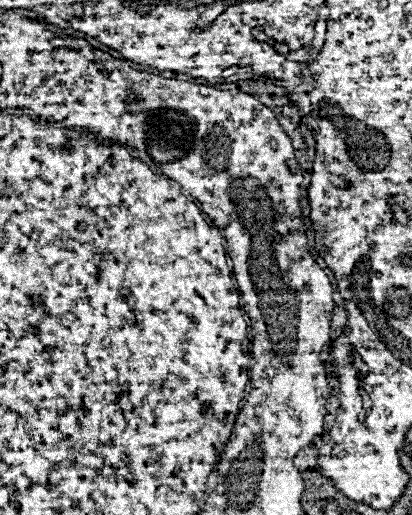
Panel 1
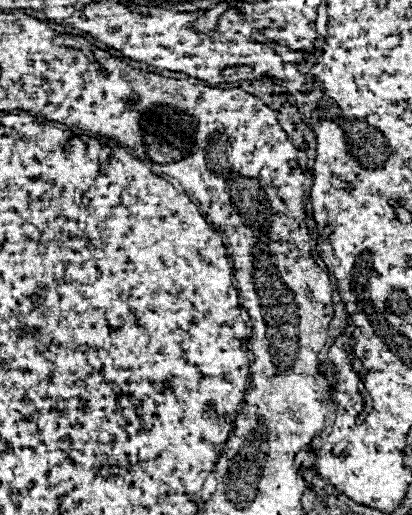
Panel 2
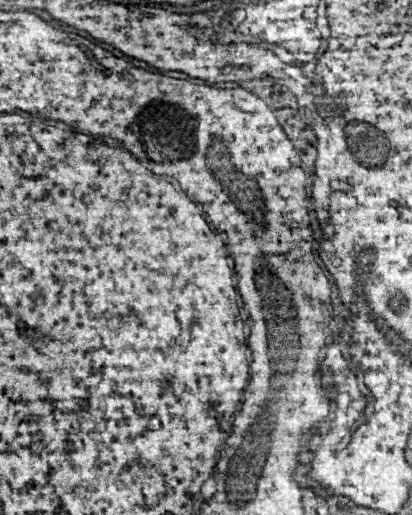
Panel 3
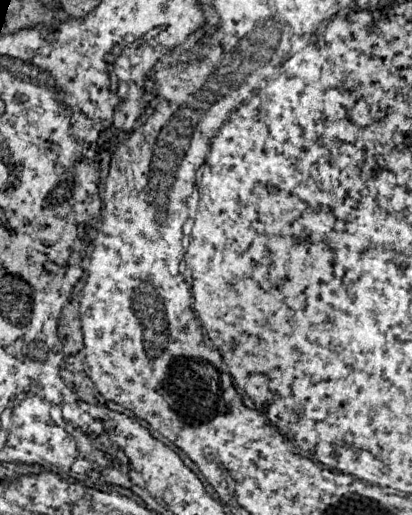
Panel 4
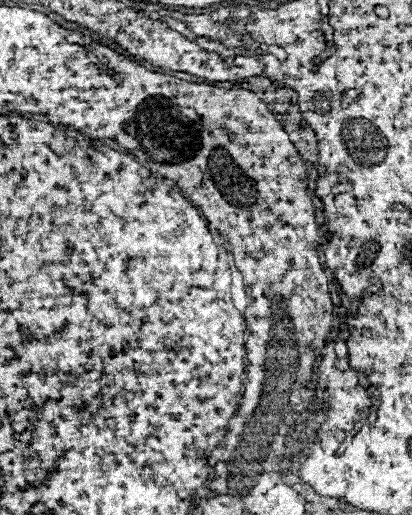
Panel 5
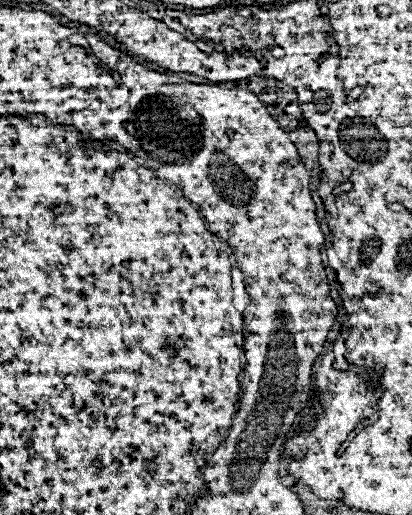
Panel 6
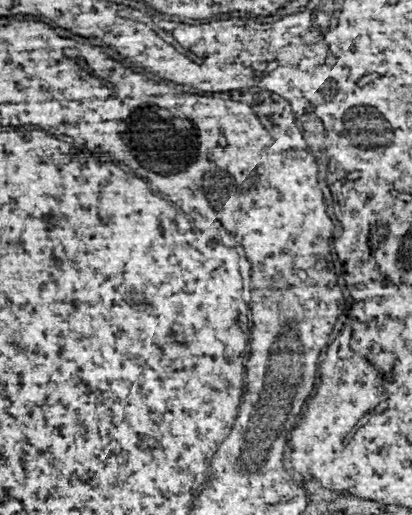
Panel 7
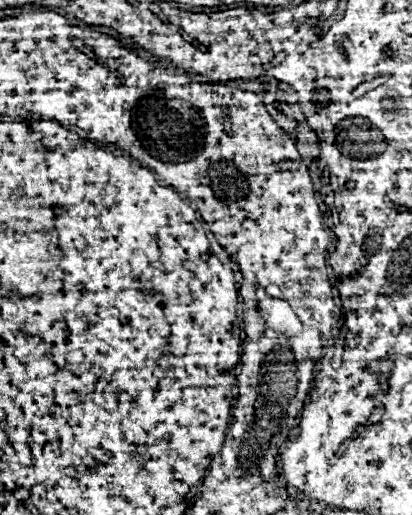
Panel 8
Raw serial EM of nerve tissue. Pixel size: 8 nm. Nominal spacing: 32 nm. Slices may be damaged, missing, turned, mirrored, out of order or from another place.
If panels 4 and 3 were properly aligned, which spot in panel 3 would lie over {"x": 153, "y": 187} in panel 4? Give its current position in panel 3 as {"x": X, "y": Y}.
{"x": 283, "y": 301}

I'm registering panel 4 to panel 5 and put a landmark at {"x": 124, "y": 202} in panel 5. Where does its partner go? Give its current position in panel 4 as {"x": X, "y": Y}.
{"x": 259, "y": 341}

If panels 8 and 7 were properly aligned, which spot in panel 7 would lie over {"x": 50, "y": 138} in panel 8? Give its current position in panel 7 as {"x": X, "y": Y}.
{"x": 43, "y": 149}

